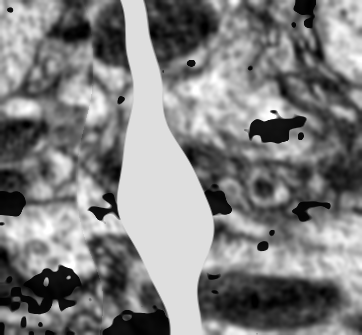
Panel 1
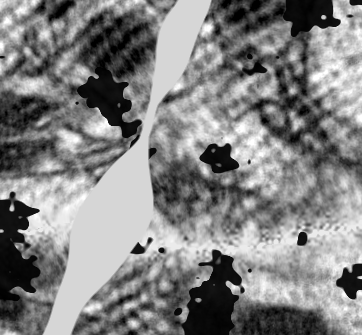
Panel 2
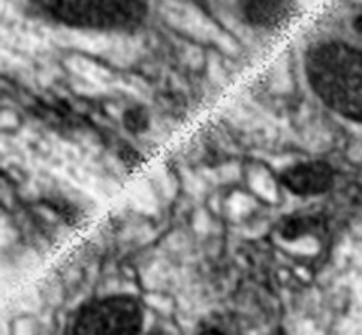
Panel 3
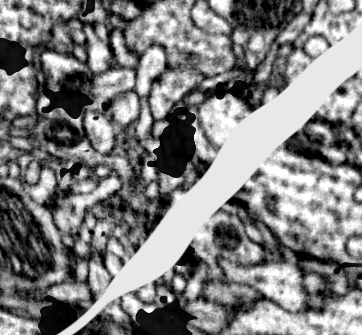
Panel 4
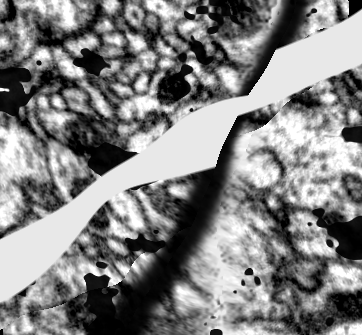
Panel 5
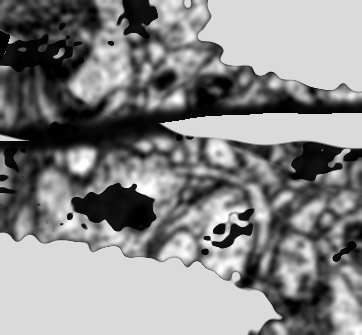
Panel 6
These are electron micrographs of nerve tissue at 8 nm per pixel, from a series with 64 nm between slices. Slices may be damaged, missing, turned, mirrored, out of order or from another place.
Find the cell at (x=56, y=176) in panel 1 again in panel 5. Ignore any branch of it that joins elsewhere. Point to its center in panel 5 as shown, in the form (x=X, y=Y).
(x=125, y=206)

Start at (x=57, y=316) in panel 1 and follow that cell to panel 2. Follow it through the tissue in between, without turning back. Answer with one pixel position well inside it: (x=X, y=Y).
(x=113, y=293)

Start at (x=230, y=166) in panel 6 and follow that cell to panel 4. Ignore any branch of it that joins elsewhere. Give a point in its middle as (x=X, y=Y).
(x=194, y=55)

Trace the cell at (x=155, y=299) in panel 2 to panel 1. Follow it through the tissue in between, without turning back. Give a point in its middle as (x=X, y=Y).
(x=88, y=302)

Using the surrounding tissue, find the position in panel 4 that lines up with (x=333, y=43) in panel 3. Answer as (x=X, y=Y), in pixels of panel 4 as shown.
(x=25, y=272)

